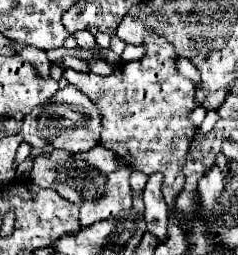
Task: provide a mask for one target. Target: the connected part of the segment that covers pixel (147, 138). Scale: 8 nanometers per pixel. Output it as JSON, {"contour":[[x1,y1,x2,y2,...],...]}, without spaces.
{"contour":[[147,32,143,38,143,46,147,50,143,60,119,64,113,74,97,76,83,74,67,68,65,80,77,86,83,94,87,94,99,108,103,116,103,132,101,144,117,152,133,170,153,174,163,174,163,198,169,210,175,208,175,198,179,196,185,183,183,164,186,147,193,138,193,124,187,118,193,104,193,88,195,84,177,72,177,52,173,44,155,32]]}

